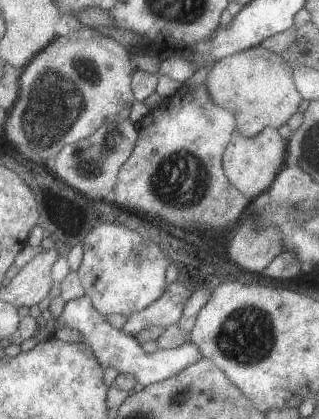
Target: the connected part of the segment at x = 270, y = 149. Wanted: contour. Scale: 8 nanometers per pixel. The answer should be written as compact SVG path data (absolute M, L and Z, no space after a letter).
M266 127L253 137L245 137L240 131L234 131L224 152L224 172L228 180L249 200L257 202L258 196L267 192L278 173L286 166L287 145L288 141L274 127Z

